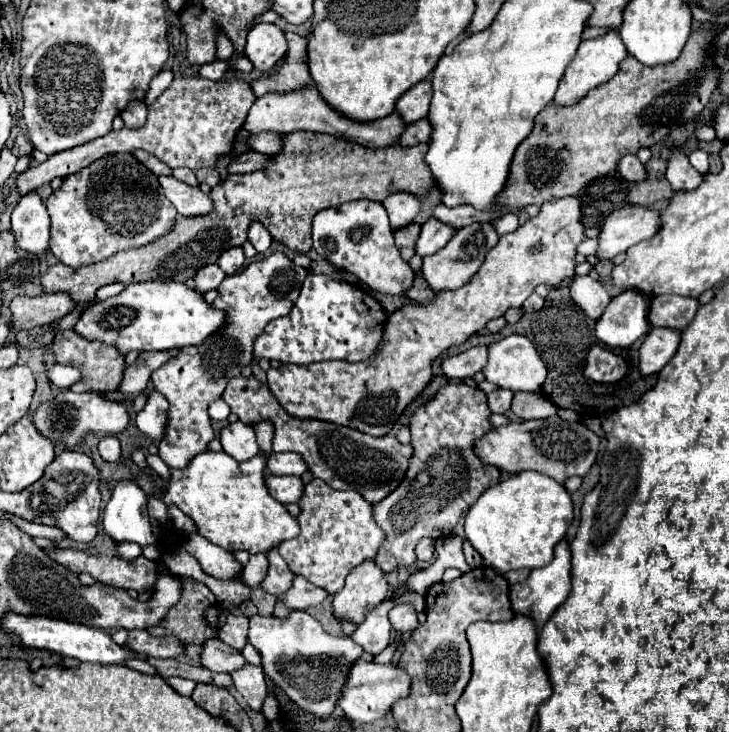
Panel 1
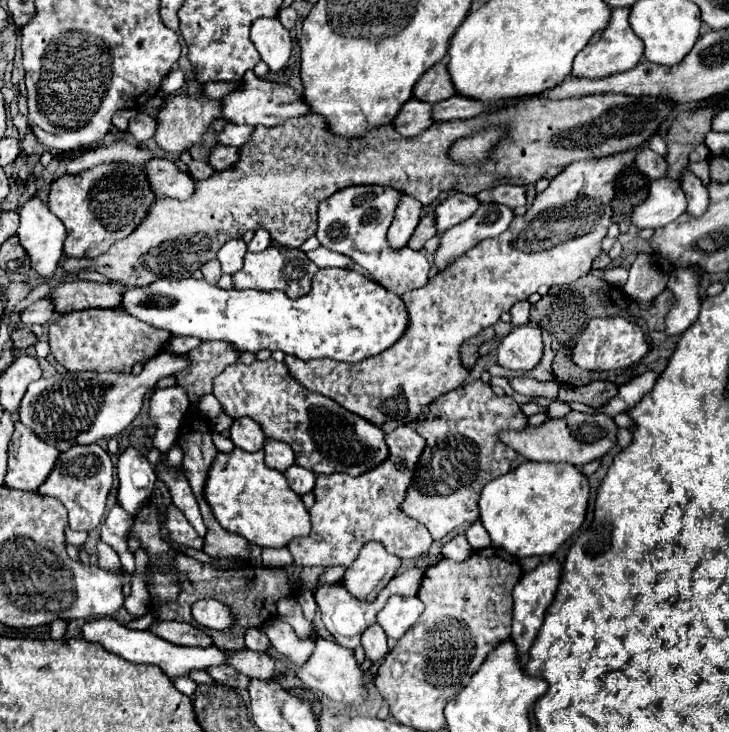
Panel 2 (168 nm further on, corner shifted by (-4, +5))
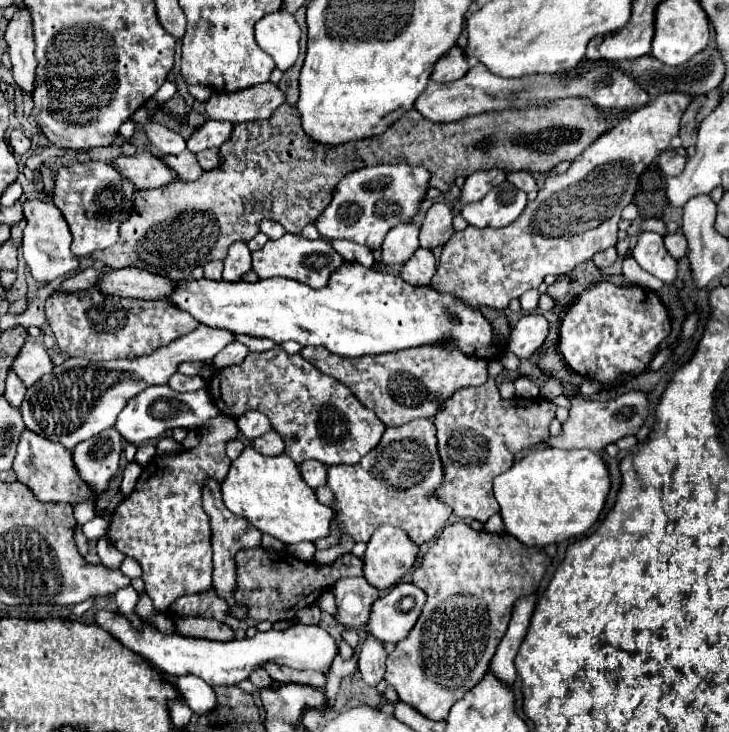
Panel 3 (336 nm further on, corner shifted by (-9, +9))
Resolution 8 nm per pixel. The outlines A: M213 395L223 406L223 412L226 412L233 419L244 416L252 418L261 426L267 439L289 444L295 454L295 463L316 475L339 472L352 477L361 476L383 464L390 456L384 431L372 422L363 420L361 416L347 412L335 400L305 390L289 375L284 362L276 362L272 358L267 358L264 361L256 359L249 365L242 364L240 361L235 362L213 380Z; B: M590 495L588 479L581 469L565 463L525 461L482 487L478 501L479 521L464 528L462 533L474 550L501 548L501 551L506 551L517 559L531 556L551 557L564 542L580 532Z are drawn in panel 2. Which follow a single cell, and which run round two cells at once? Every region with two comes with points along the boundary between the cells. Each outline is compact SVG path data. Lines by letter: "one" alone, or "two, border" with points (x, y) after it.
A: one
B: two, border (478, 521), (488, 535), (491, 546)

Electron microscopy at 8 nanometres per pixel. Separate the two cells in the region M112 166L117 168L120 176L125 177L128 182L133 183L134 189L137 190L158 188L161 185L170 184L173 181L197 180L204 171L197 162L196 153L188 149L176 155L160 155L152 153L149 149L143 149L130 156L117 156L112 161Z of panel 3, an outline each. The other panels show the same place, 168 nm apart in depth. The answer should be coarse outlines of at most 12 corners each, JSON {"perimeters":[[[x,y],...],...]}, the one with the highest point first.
{"perimeters":[[[149,149],[112,166],[137,190],[178,181]],[[185,149],[160,155],[178,181],[197,180],[203,171],[196,153]]]}

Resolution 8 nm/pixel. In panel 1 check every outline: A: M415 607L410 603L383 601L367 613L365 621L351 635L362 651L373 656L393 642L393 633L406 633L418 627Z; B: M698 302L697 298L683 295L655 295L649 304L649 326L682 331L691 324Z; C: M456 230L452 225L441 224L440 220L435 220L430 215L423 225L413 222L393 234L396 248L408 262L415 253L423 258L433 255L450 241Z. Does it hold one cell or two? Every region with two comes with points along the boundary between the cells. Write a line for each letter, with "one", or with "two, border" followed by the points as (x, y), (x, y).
A: two, border (395, 603), (387, 611), (392, 633)
B: one
C: two, border (421, 225), (414, 245), (415, 252)

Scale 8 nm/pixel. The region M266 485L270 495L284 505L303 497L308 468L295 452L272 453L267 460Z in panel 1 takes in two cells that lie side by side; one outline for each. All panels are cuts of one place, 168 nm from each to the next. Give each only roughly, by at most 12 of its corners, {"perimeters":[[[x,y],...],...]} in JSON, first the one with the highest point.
{"perimeters":[[[295,452],[272,453],[266,474],[306,477],[308,468]],[[267,474],[270,495],[284,505],[303,497],[306,477]]]}

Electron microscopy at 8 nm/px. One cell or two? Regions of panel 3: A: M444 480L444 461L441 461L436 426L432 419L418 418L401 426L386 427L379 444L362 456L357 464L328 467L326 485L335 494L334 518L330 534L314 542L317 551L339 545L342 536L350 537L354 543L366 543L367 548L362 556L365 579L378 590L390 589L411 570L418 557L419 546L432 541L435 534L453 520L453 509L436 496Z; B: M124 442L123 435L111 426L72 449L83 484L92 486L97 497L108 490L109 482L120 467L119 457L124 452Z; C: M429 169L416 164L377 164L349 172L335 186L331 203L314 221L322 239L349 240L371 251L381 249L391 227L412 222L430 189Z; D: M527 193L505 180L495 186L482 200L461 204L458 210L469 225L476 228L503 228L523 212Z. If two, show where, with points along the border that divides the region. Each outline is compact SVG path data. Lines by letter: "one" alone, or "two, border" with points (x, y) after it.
A: two, border (367, 543), (371, 534), (380, 525), (387, 524), (403, 529), (418, 546)
B: one
C: one
D: one

